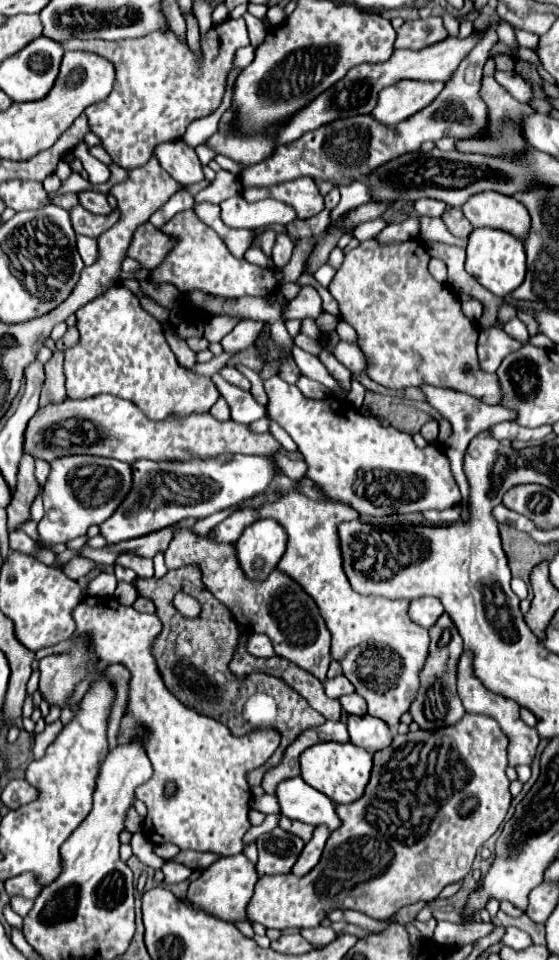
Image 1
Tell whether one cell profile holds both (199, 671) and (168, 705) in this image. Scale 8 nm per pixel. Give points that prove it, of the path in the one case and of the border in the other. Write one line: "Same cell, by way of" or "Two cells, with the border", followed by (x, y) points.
Two cells, with the border (153, 641), (151, 652), (155, 657), (157, 668), (161, 673), (161, 678), (167, 690), (185, 706), (192, 708), (199, 714), (210, 716), (225, 725)

